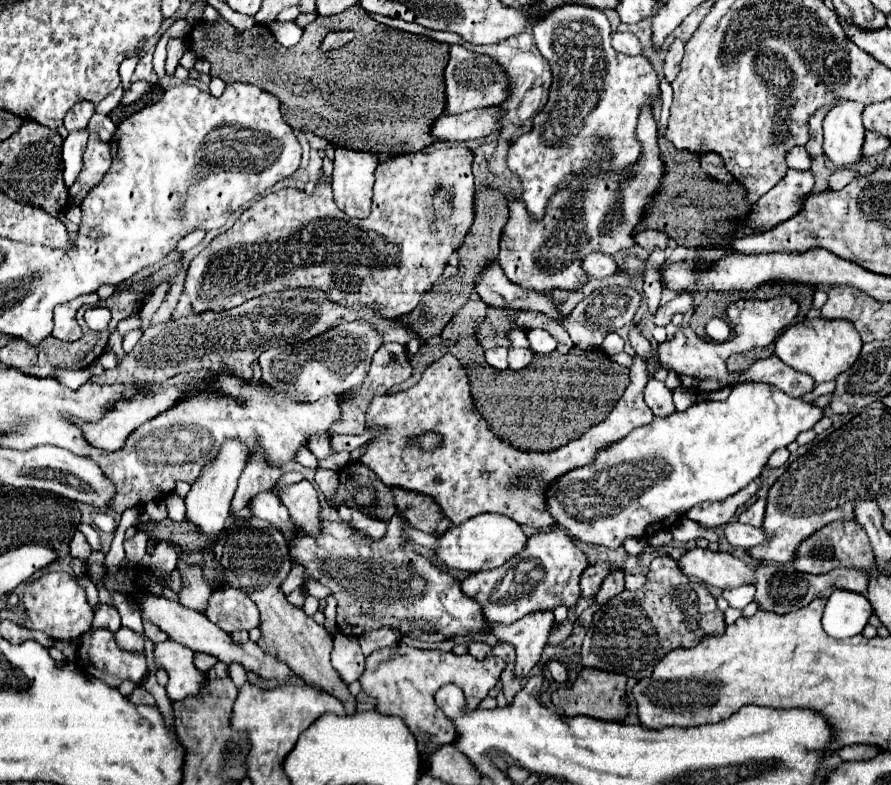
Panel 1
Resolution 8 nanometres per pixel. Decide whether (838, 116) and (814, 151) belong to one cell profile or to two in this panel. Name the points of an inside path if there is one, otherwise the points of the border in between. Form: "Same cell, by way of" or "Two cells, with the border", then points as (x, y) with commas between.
Two cells, with the border (824, 155), (823, 121), (826, 117), (826, 114), (839, 102), (839, 100)

